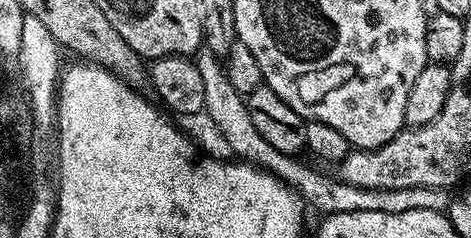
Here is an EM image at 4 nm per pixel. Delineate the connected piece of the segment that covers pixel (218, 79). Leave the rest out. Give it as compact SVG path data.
M207 48L196 51L194 61L198 73L202 76L206 91L206 104L203 113L208 114L212 126L224 137L224 142L233 150L237 159L250 163L252 166L261 166L271 174L277 174L288 187L300 197L305 207L317 210L317 215L337 214L338 212L410 212L411 210L439 210L447 211L450 205L448 190L438 188L402 188L401 190L371 190L361 186L346 184L338 176L332 178L328 174L319 174L312 166L299 162L299 157L278 152L260 133L254 129L250 117L250 108L245 95L240 94L228 80L225 67L221 59Z

